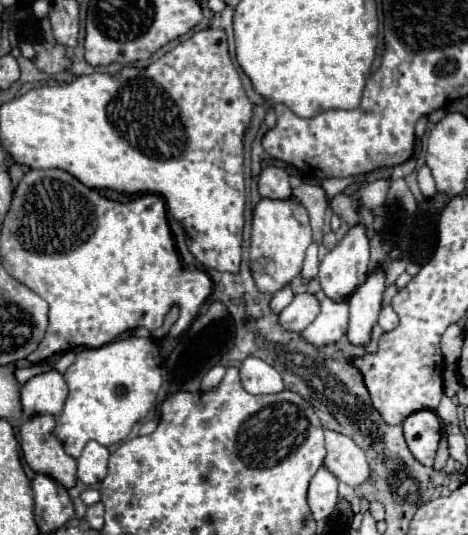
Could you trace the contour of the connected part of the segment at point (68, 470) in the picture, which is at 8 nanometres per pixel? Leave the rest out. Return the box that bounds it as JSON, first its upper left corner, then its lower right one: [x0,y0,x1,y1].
[19,415,77,489]

